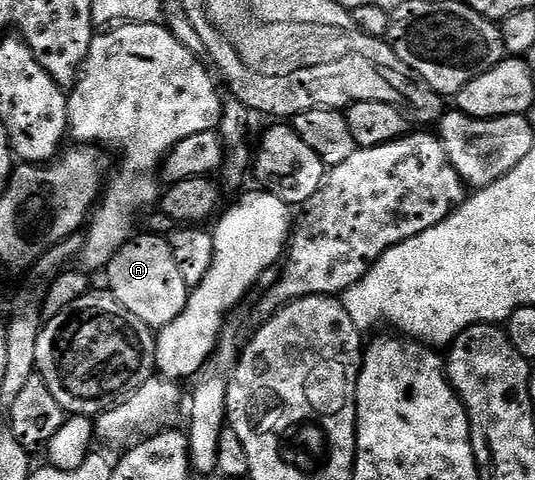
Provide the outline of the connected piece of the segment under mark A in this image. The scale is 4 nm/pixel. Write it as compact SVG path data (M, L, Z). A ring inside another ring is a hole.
M145 231L142 237L134 236L110 259L107 266L108 273L108 292L112 293L120 305L127 307L127 311L131 311L131 315L135 315L135 319L143 319L143 323L147 323L154 331L167 327L167 323L171 323L171 319L179 319L183 307L187 307L187 299L191 290L187 287L187 283L183 283L183 278L179 275L179 266L175 264L175 255L171 255L168 236L158 235L153 231Z

